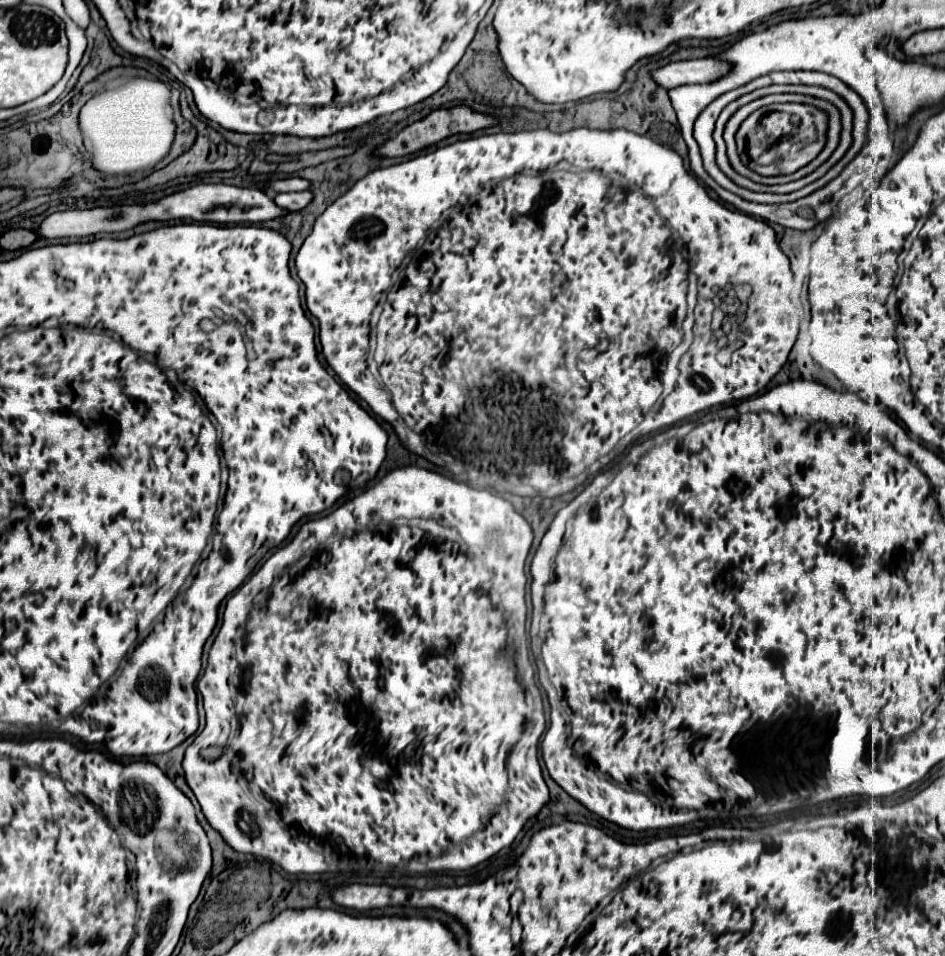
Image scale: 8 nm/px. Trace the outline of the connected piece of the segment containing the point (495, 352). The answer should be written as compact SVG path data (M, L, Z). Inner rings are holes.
M581 127L565 133L537 129L532 132L500 132L469 137L466 140L442 146L434 152L414 156L406 162L372 170L362 180L358 180L344 196L340 196L340 200L336 200L336 204L332 204L332 208L326 208L316 218L316 224L314 224L310 236L304 240L300 252L296 256L296 270L298 270L298 278L306 286L306 306L310 310L310 314L316 316L320 322L322 354L324 354L326 362L332 366L332 370L338 374L342 384L348 386L354 394L358 394L362 400L366 400L374 414L378 414L382 420L390 422L401 441L406 440L408 428L410 428L422 436L422 442L426 446L440 446L440 448L428 448L428 450L432 454L440 456L444 462L450 462L446 466L450 468L452 474L468 480L476 488L492 488L496 492L512 492L518 496L556 498L560 494L574 490L578 485L585 483L589 477L607 467L617 457L617 453L620 456L634 442L636 434L632 430L658 404L658 400L662 396L662 386L664 386L664 392L670 392L674 388L670 392L670 396L666 398L666 402L662 404L662 406L668 404L668 426L674 426L674 424L690 418L692 414L710 410L714 406L722 406L722 404L728 404L734 400L746 400L746 398L762 392L768 386L768 382L780 372L780 368L786 364L788 354L796 344L798 324L800 324L798 306L794 300L790 300L790 294L794 288L790 260L780 250L776 232L764 220L752 218L742 212L732 212L732 210L724 208L720 202L712 200L708 196L706 188L698 184L698 179L686 172L682 158L674 150L670 150L668 146L651 138L624 129L602 131ZM688 198L698 198L698 208L690 208L690 204L686 202ZM672 236L676 236L676 242L680 240L684 244L684 248L688 250L690 270L698 274L698 276L690 274L690 288L688 288L688 262L686 262L682 250L676 246ZM410 252L414 252L410 264L404 270L400 270L402 286L396 292L388 293L383 308L385 313L382 313L383 316L378 323L378 329L381 326L384 328L384 333L389 332L387 335L392 338L392 342L380 342L374 352L374 360L378 364L380 380L382 380L382 388L380 388L366 366L372 310L378 304L380 294L390 286L388 284L390 274L402 264L402 260ZM456 260L492 260L492 272L476 272L476 268L472 268L472 272L464 272L460 268L460 264L456 264ZM728 282L746 282L752 286L748 304L752 308L750 314L754 314L756 318L752 320L754 324L746 330L742 346L732 352L732 364L728 368L722 368L716 360L718 344L714 338L714 330L710 328L712 312L716 310L716 304L712 300L714 298L712 290L714 290L714 286L726 286ZM664 360L666 360L666 368L662 372L662 382L660 382L660 364Z

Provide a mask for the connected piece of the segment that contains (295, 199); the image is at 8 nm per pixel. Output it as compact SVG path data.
M290 192L290 194L276 194L274 202L286 210L300 210L308 204L310 198L312 198L310 192Z

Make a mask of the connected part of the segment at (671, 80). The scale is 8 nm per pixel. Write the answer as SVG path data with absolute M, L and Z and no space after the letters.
M712 57L695 60L682 60L682 62L670 62L662 68L652 70L652 80L670 90L680 84L698 84L698 82L712 82L720 78L724 72L728 72L728 66L724 62L718 62Z

